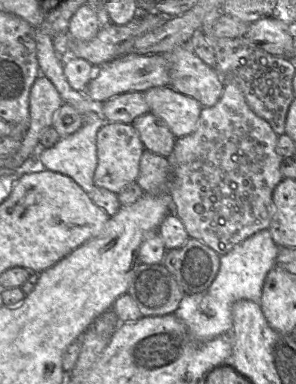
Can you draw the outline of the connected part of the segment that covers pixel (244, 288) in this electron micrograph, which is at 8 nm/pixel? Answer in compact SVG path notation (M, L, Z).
M268 229L246 238L220 257L219 271L207 290L185 295L174 312L197 342L206 342L217 336L231 333L233 327L232 306L238 300L259 302L268 272L275 267L279 247Z

